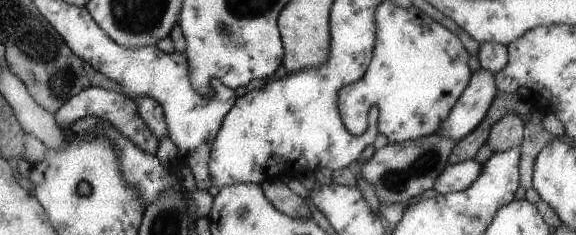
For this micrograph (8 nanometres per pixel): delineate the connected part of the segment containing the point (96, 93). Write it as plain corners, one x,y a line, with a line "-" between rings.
98,86
83,89
79,94
72,96
60,110
53,115
62,129
70,129
71,125
86,116
98,116
112,124
121,134
132,140
143,152
156,155
159,148
159,139
154,137
146,122
137,112
134,99
118,92
108,91

